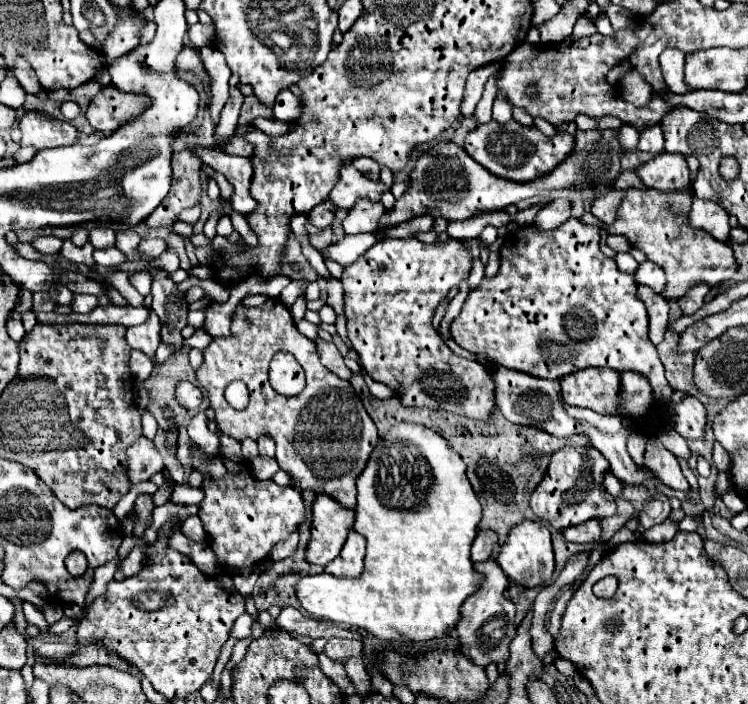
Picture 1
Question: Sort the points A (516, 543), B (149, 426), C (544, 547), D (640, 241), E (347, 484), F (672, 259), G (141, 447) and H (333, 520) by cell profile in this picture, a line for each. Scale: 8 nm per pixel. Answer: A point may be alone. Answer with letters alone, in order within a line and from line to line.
A C
B
D F
E
G
H

